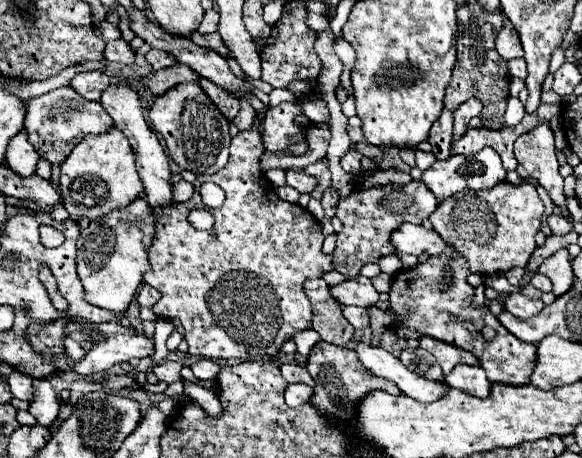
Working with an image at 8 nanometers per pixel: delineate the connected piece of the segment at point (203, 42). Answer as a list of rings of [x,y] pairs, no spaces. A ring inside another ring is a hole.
[[[196,30],[192,33],[191,38],[195,43],[197,42],[197,45],[213,49],[225,58],[229,58],[231,56],[218,32],[208,34],[206,38],[205,35],[200,34]]]

